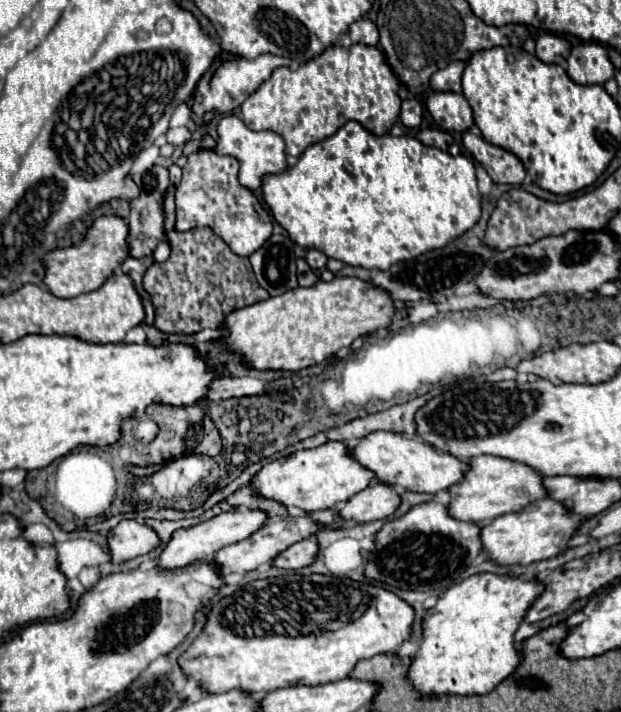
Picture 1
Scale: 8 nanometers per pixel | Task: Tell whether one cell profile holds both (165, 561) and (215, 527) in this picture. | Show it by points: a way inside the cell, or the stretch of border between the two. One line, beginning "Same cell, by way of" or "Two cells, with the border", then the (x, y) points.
Same cell, by way of (193, 545)

